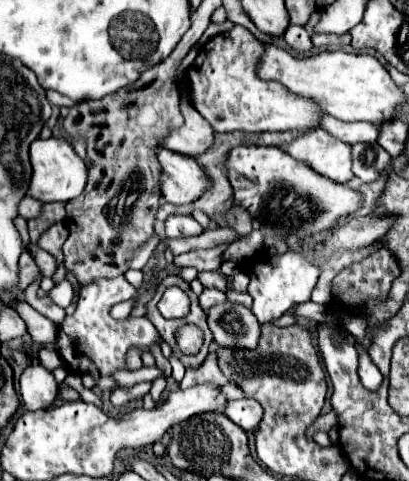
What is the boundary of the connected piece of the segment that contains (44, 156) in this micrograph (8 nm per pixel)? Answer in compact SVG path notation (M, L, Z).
M62 137L36 139L30 145L30 161L32 161L34 171L32 171L28 195L32 195L34 199L38 199L42 203L48 203L48 201L64 201L66 203L84 191L86 179L88 179L88 167L76 155L76 151L68 139L62 139Z

